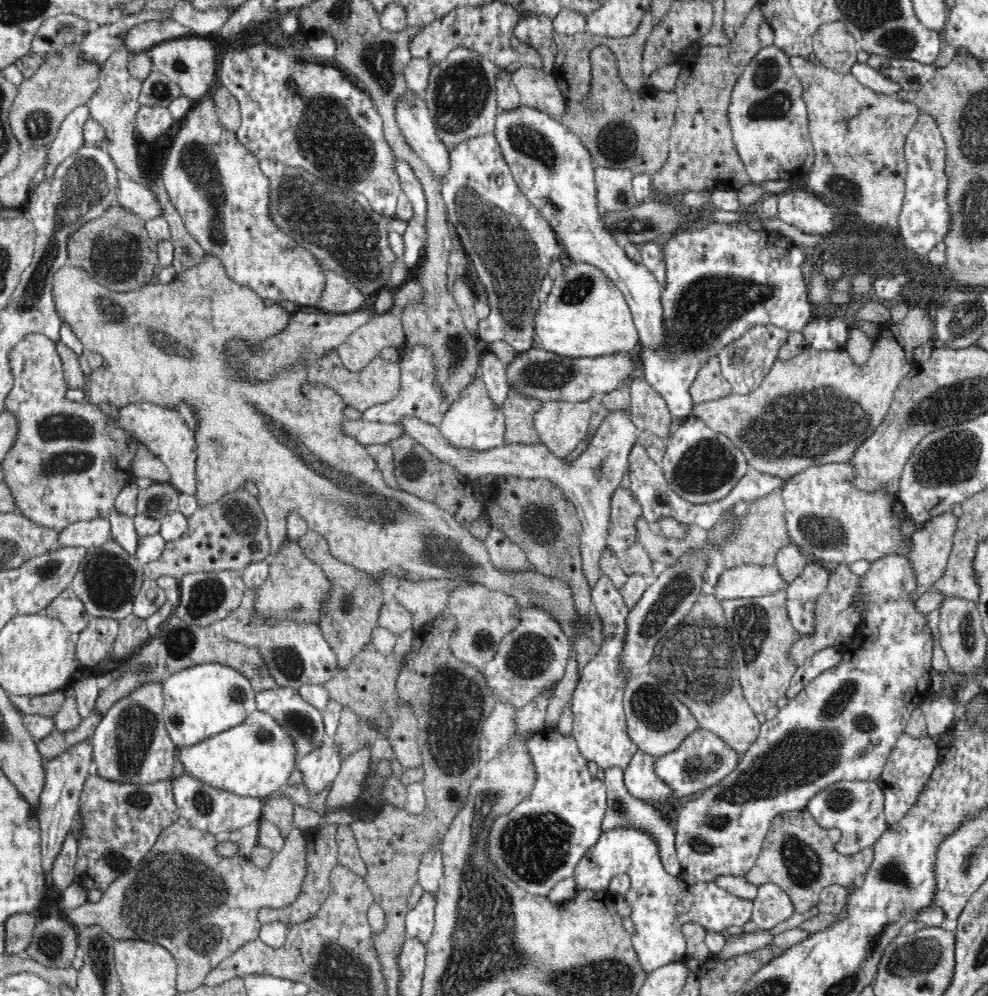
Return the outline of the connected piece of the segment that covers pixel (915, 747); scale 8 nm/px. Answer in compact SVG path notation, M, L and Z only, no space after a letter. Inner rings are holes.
M902 733L892 748L887 763L878 780L885 796L885 819L887 826L900 824L900 820L908 814L912 804L918 800L918 794L922 792L924 784L928 782L936 760L938 760L938 748L932 739L928 737L914 738L907 733Z

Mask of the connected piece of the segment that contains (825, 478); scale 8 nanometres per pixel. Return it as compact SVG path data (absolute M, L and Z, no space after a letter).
M831 463L813 465L785 481L781 495L785 506L784 519L786 519L786 528L791 542L810 559L823 565L828 562L835 565L852 564L858 560L875 563L882 556L892 554L906 557L913 546L911 540L914 540L916 534L911 538L903 538L900 535L902 526L910 522L910 515L906 513L902 501L898 500L897 496L888 497L884 491L864 493L856 489L854 487L856 476L851 464Z

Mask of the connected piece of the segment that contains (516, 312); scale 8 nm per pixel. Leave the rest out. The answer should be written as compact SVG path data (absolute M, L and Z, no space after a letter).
M494 133L454 144L448 153L450 168L440 182L448 222L476 268L490 306L488 316L478 322L477 336L485 344L503 340L517 353L528 352L536 347L534 318L543 297L540 285L550 262L559 256L561 266L569 267L574 260L562 251L550 223L520 190Z

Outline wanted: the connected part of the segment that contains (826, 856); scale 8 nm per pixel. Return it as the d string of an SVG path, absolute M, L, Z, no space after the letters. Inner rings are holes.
M807 807L775 816L754 866L745 875L746 879L756 887L766 882L780 886L792 899L794 914L809 912L818 905L822 890L833 884L850 886L866 875L874 860L874 847L864 848L850 856L836 852L834 843L838 838L838 833L822 829Z

